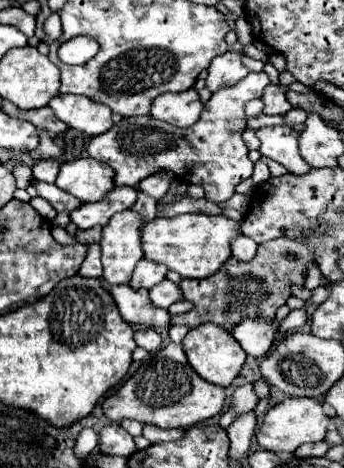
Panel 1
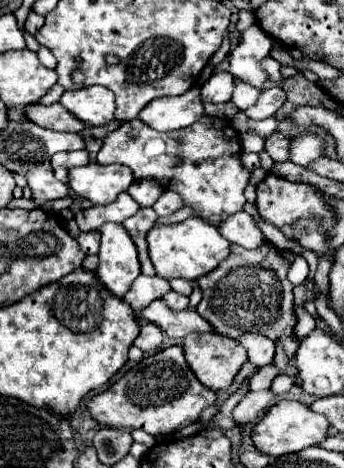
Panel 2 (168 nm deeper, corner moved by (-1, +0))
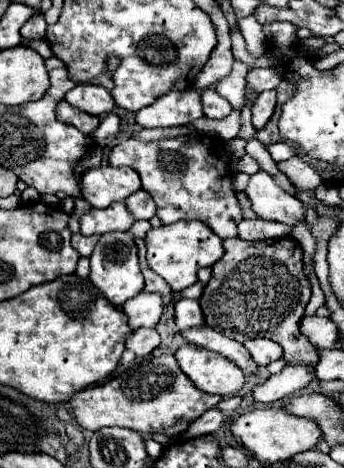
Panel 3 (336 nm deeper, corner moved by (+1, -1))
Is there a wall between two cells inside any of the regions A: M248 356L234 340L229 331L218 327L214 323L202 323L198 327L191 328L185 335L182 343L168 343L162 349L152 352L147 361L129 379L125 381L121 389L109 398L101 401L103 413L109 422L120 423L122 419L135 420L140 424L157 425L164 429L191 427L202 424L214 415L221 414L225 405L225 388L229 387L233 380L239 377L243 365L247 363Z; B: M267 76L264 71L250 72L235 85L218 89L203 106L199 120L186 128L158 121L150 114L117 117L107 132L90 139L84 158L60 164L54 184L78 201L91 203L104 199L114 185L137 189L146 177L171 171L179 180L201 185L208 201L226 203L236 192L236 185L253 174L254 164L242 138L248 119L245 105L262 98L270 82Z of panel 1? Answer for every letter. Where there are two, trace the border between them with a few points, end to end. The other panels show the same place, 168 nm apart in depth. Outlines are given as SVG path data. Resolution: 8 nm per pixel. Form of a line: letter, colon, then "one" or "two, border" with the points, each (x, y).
A: two, border (182, 343), (182, 348), (190, 366), (202, 378), (224, 388)
B: two, border (87, 155), (105, 162), (110, 167), (113, 172), (114, 184)

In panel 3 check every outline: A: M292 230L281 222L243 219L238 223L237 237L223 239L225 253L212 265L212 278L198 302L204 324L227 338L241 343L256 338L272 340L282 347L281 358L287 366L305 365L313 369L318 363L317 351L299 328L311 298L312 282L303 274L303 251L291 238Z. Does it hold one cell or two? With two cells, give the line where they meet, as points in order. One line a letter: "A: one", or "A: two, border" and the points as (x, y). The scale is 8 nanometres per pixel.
A: two, border (289, 236), (284, 235), (258, 241), (248, 241), (237, 237)

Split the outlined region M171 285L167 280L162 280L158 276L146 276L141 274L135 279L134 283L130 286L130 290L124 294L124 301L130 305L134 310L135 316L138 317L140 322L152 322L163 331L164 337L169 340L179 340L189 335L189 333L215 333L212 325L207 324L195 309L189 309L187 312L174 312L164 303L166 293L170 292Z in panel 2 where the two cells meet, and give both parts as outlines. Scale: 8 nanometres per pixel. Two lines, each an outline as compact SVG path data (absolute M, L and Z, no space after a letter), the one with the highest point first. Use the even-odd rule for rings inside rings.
M141 274L130 286L130 290L124 294L124 301L134 310L135 316L139 316L145 307L157 300L163 300L166 293L170 292L171 285L167 280L158 276L146 276Z
M157 300L145 307L138 316L140 322L152 322L163 331L164 337L169 340L179 340L189 333L215 333L212 325L207 324L195 309L187 312L174 312L164 303Z

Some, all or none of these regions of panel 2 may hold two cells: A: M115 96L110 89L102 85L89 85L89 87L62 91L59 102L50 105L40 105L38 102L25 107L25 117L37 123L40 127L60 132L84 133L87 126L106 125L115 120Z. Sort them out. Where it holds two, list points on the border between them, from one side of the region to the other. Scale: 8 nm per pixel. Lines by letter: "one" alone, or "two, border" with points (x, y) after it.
A: two, border (58, 102), (73, 114), (87, 125)

